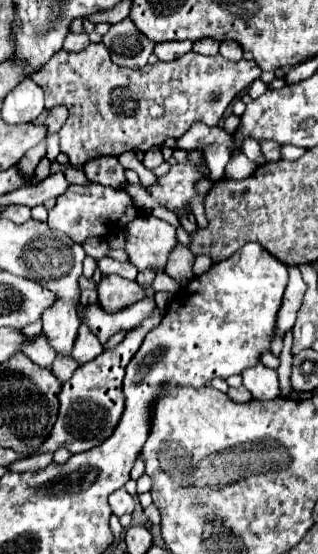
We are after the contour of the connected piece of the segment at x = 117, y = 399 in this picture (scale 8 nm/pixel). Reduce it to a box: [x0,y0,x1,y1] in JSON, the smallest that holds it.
[38,308,164,454]

